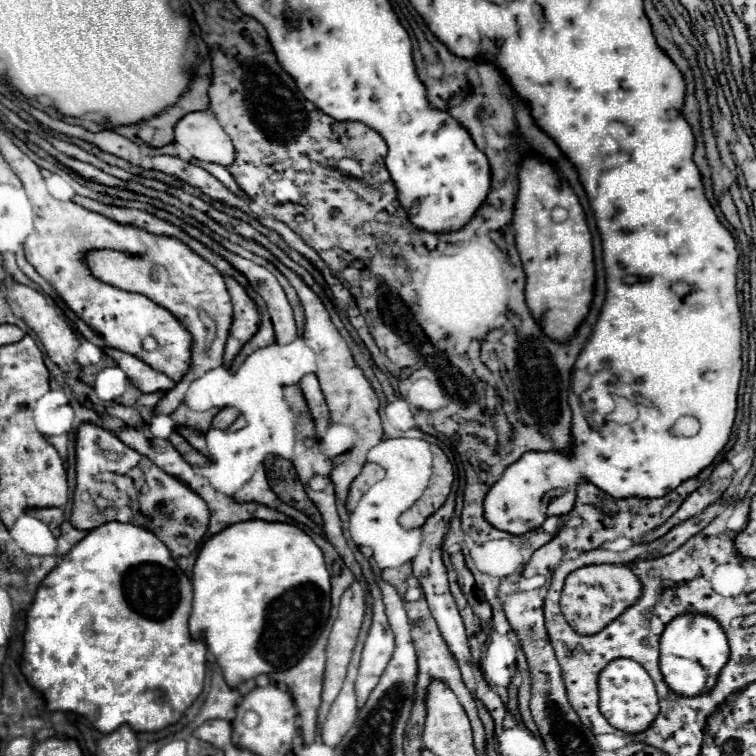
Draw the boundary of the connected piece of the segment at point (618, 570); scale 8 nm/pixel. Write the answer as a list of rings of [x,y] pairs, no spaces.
[[[594,564],[594,566],[584,566],[572,572],[566,578],[564,590],[562,590],[562,614],[566,622],[574,628],[574,632],[582,636],[590,636],[594,632],[600,632],[606,628],[614,618],[622,614],[628,606],[632,606],[638,596],[640,596],[640,580],[632,574],[630,568],[622,566],[610,566],[610,564]]]

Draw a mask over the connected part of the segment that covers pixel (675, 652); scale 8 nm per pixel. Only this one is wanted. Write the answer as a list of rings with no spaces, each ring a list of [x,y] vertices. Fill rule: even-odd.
[[[684,614],[672,620],[660,638],[660,670],[670,690],[684,698],[694,698],[710,692],[716,686],[720,670],[730,656],[726,634],[710,616]]]

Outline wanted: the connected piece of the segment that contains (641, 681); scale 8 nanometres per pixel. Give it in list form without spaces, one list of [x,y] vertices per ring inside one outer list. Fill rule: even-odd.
[[[610,662],[600,674],[600,712],[614,728],[628,734],[646,732],[654,724],[656,716],[660,714],[656,688],[648,672],[638,662]]]

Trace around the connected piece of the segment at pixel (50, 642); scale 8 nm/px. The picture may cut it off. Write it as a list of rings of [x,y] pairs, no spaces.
[[[106,522],[94,530],[90,530],[84,540],[80,540],[66,556],[60,558],[60,564],[42,580],[36,590],[34,602],[26,614],[26,632],[24,632],[24,652],[22,652],[22,672],[28,682],[48,700],[48,708],[52,712],[66,710],[78,712],[86,716],[96,730],[108,734],[114,732],[120,724],[130,724],[136,732],[156,732],[170,724],[176,724],[184,710],[202,694],[204,676],[206,676],[206,640],[194,638],[188,630],[188,616],[192,606],[192,582],[178,568],[176,560],[168,552],[166,544],[146,528],[122,522]]]

